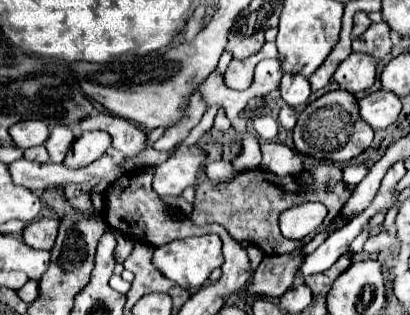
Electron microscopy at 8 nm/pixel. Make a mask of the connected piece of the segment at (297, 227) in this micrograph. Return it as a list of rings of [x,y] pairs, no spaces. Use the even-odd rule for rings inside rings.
[[[305,202],[301,206],[289,208],[279,216],[281,234],[291,240],[303,240],[309,232],[317,230],[327,216],[327,208],[319,202]]]

